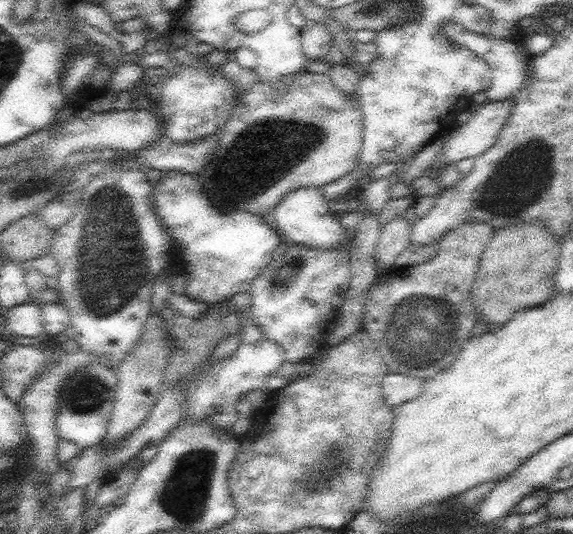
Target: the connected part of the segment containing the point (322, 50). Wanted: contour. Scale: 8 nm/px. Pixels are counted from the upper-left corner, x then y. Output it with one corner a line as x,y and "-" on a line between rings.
306,20
301,27
301,45
308,60
326,62
331,48
332,34
328,24

